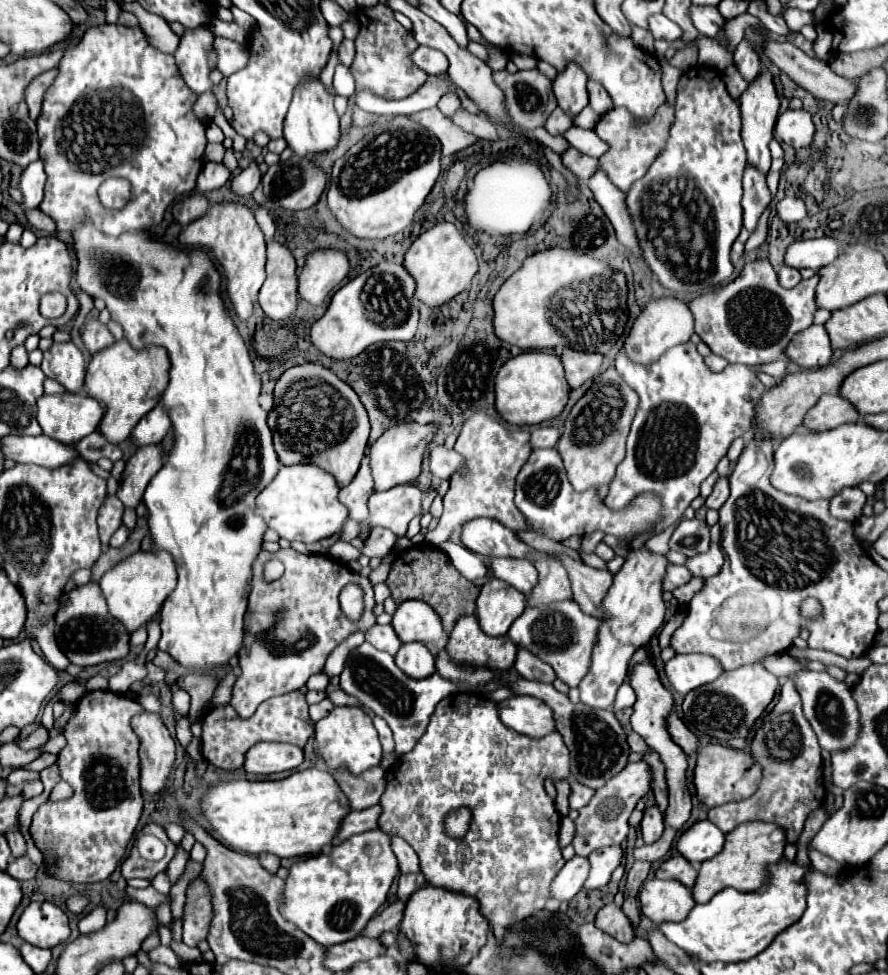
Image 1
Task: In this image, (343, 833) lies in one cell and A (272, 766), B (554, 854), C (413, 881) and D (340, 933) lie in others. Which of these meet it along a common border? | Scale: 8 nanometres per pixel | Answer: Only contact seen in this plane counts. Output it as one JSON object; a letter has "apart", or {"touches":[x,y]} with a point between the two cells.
{"A":"apart","B":{"touches":[379,815]},"C":"apart","D":{"touches":[357,834]}}

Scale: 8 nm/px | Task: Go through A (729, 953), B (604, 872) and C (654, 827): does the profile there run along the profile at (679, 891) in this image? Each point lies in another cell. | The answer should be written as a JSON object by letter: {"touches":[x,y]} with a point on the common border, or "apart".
{"A":{"touches":[676,921]},"B":"apart","C":"apart"}

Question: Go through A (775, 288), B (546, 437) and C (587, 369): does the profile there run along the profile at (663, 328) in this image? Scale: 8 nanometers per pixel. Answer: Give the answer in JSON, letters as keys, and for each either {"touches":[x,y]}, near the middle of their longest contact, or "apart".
{"A":{"touches":[692,317]},"B":"apart","C":"apart"}

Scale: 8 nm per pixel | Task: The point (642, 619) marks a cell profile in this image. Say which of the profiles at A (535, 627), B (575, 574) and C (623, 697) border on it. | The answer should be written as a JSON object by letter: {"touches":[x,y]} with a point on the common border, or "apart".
{"A":{"touches":[591,653]},"B":{"touches":[604,596]},"C":{"touches":[616,694]}}

